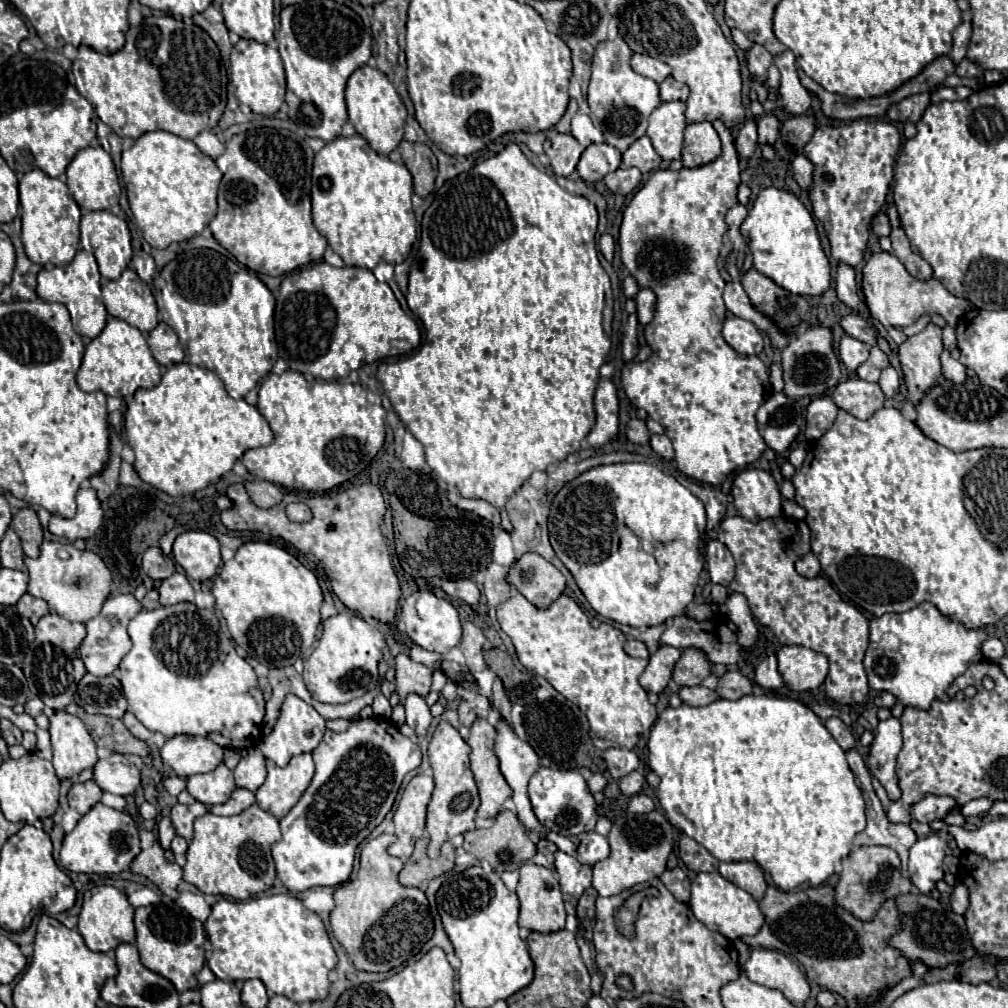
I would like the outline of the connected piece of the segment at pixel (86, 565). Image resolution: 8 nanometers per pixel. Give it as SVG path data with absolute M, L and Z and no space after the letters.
M44 542L40 556L24 558L24 562L30 574L28 592L36 598L46 600L50 612L72 622L88 622L100 614L100 608L110 594L112 572L96 552L76 550L72 544L64 542Z

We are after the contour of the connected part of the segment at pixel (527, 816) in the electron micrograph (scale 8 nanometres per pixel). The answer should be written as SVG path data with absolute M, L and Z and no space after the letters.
M500 722L500 726L496 730L498 730L498 738L496 738L494 750L500 760L500 770L502 770L504 778L510 784L510 788L514 790L512 800L518 806L518 818L530 832L544 838L546 828L532 814L530 798L526 792L532 774L536 774L536 770L540 770L542 762L540 762L538 754L534 752L534 748L530 744L524 744L514 734L514 730L510 730L510 726L506 722Z

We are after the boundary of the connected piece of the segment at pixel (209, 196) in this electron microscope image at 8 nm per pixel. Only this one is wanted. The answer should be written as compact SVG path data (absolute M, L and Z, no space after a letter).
M164 130L146 132L132 148L122 152L121 171L130 210L152 248L164 250L172 242L186 242L198 236L216 216L216 194L222 174L216 162L202 154L192 140Z

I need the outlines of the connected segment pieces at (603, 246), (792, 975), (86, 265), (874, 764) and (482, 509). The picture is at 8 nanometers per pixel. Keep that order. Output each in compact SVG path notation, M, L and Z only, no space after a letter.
M610 234L600 236L600 252L608 262L612 262L612 258L614 258L614 240L612 240Z
M754 948L750 960L746 962L746 976L768 988L776 988L786 994L796 1006L802 1006L810 994L806 976L800 972L798 964L792 962L782 952L768 948Z
M78 250L78 254L74 256L74 260L64 266L64 268L44 268L38 274L38 288L36 288L38 296L44 302L60 302L68 308L70 316L72 316L72 324L74 330L80 336L88 336L88 338L96 338L104 326L106 326L106 308L100 296L100 272L98 272L98 264L92 252L86 250Z
M898 718L882 720L870 744L868 768L882 782L890 800L896 800L900 796L898 776L896 776L896 756L900 750L902 750L902 732Z
M460 498L456 502L456 506L460 510L468 510L468 512L474 512L478 514L480 518L486 518L486 520L494 520L494 516L498 514L498 510L494 506L490 506L486 500L468 500L468 498Z

